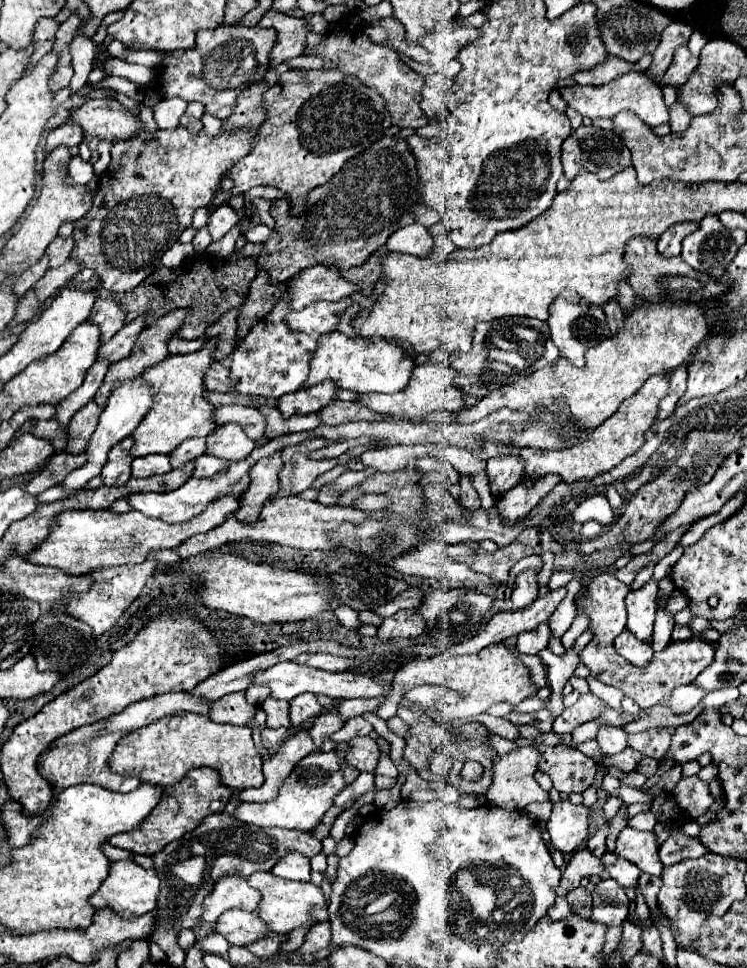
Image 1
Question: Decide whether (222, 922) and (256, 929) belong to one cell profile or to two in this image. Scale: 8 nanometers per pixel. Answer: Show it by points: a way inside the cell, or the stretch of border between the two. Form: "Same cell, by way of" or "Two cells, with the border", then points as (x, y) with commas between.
Same cell, by way of (248, 926)

